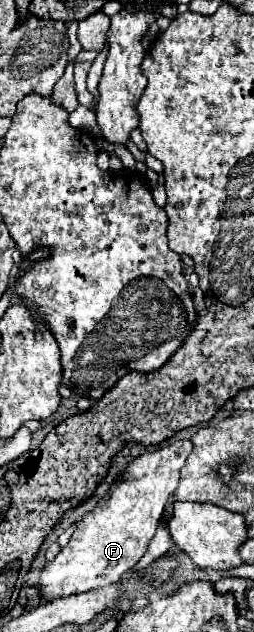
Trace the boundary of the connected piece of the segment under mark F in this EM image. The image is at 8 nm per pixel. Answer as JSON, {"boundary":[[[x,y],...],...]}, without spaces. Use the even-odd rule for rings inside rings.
{"boundary":[[[177,440],[175,444],[161,446],[153,452],[145,452],[125,468],[125,480],[111,488],[111,498],[99,502],[89,514],[77,522],[77,530],[71,542],[57,554],[53,562],[45,562],[39,578],[39,596],[45,602],[103,588],[121,580],[147,550],[149,540],[155,534],[159,518],[163,514],[167,498],[179,484],[179,470],[191,454],[191,440]]]}

